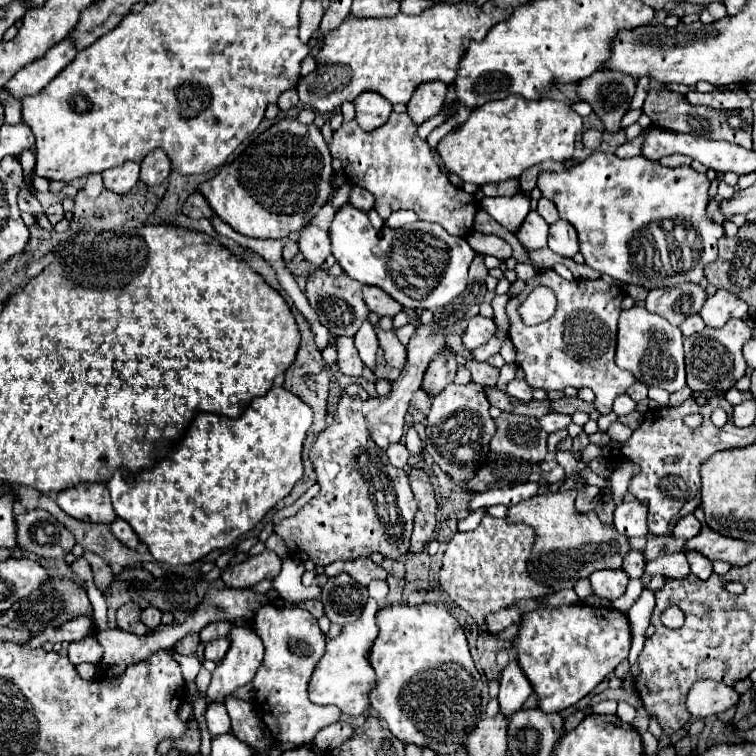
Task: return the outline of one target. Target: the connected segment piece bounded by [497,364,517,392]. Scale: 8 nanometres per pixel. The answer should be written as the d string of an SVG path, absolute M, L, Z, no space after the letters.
M505 364L505 366L501 368L501 376L499 376L499 382L497 382L497 388L499 388L501 392L505 390L507 382L515 378L515 370L517 370L517 366L515 366L515 364Z

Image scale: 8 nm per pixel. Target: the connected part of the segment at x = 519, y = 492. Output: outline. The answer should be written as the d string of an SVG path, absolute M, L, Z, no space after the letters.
M525 482L519 486L511 486L511 488L497 488L497 490L489 490L483 494L475 494L475 498L469 504L469 510L477 510L479 506L493 506L493 504L503 504L503 506L513 506L519 504L531 496L537 494L539 484L537 482Z

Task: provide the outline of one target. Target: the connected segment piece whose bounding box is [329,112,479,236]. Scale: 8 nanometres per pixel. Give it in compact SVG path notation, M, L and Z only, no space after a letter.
M391 112L389 120L371 132L361 130L361 126L357 126L355 120L343 122L341 128L337 128L333 132L333 142L329 148L331 148L331 156L339 158L343 162L343 172L345 172L347 180L357 184L357 186L363 186L365 190L369 190L375 196L375 210L383 220L395 210L413 210L421 220L441 224L451 236L467 236L471 232L473 218L479 210L477 196L467 194L463 188L455 188L447 180L447 174L433 160L433 154L429 150L427 140L419 138L417 124L413 124L407 114Z

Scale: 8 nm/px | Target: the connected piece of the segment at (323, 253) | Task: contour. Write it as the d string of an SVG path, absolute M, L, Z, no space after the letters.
M309 224L301 230L299 248L301 248L305 260L309 260L315 266L321 266L325 262L325 258L331 254L329 234L325 230Z

